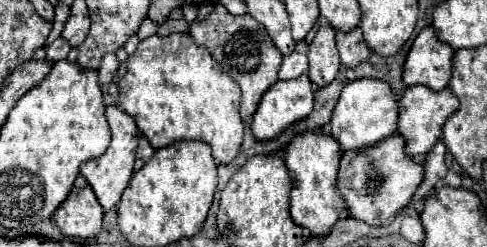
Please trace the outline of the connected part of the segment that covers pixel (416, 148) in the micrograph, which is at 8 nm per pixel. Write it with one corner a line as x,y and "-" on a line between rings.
425,86
407,88
403,98
399,100
399,128
397,128
397,132
407,142
405,152
409,152
409,156
413,156
413,158
423,158
433,148
433,144
441,138
441,130
443,130
445,120
457,108
459,108
459,100
449,88
445,88
441,92
431,92

